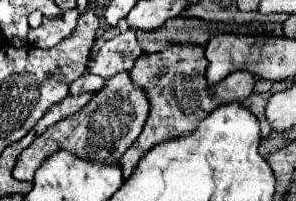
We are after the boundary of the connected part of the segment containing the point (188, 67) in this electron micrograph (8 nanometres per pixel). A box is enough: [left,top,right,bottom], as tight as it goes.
[119,45,255,179]

